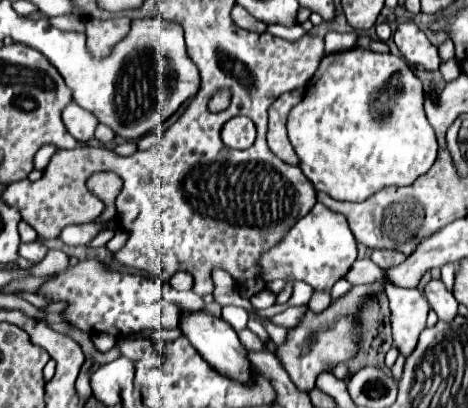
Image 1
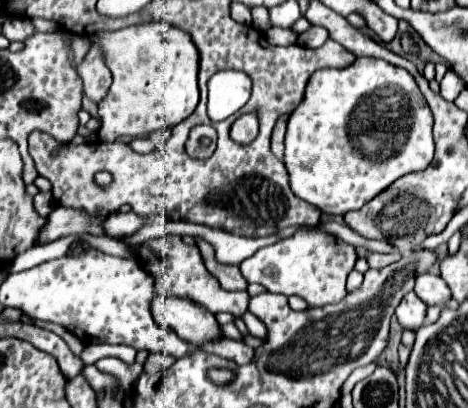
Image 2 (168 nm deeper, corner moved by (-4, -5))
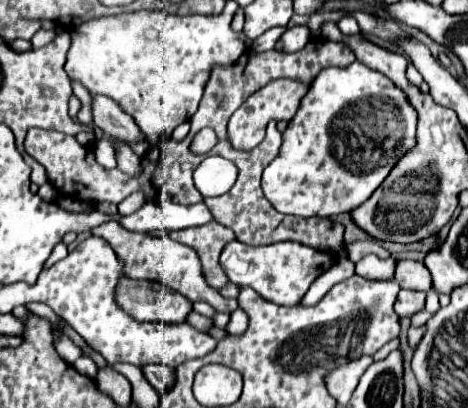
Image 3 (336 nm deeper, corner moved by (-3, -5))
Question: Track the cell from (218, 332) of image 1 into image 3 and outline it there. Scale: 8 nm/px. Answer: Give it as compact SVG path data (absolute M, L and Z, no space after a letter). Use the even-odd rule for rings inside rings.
M123 276L117 284L115 292L117 304L135 320L141 322L185 322L185 316L191 312L191 300L183 298L181 294L173 294L167 286L161 286L159 282L145 282L145 280L133 280Z

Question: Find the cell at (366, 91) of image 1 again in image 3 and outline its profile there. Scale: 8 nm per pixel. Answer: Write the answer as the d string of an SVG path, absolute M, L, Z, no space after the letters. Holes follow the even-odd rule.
M357 60L343 68L325 68L313 80L309 94L301 100L301 108L283 132L281 154L263 172L263 194L281 214L329 218L351 212L365 202L377 186L381 186L389 170L397 164L397 158L413 146L415 130L417 112L409 106L405 94L389 82L389 78L383 78L383 74Z

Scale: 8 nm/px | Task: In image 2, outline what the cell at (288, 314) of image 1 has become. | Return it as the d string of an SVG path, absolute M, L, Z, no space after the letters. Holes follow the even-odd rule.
M252 312L242 314L242 318L244 318L244 322L246 322L246 326L248 326L248 330L250 330L252 336L258 336L258 338L266 338L268 336L266 324L260 318L256 318Z

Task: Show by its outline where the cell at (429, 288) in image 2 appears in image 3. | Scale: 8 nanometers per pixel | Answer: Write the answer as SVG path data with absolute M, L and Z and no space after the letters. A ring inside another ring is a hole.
M397 260L393 280L401 288L421 290L421 292L429 292L431 290L429 270L425 270L425 266L421 262L415 262L415 260Z

